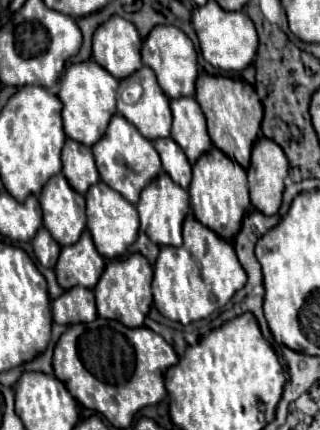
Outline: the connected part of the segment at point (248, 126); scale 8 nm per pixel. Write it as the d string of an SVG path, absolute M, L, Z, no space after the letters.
M203 73L197 79L195 99L207 117L209 137L213 145L219 147L227 157L235 159L243 169L247 169L251 147L257 139L263 120L263 105L255 89L247 81L241 81L241 79L213 77L213 75Z

